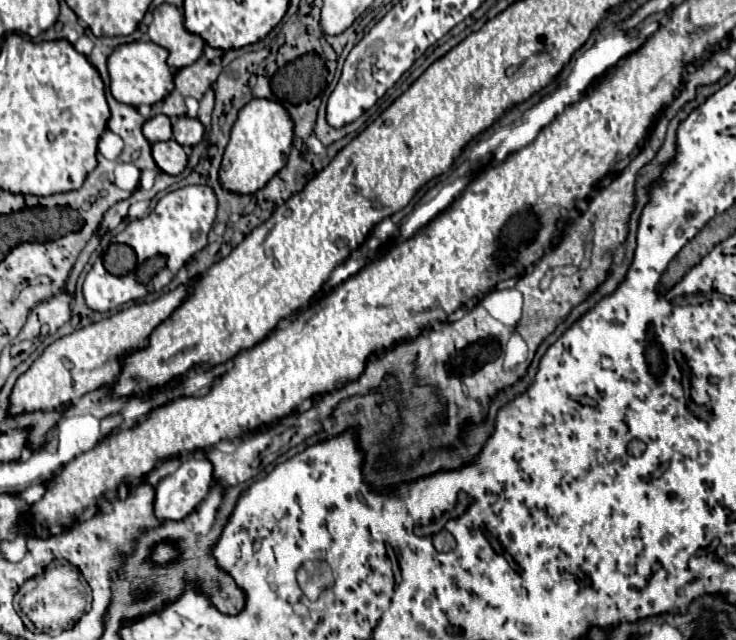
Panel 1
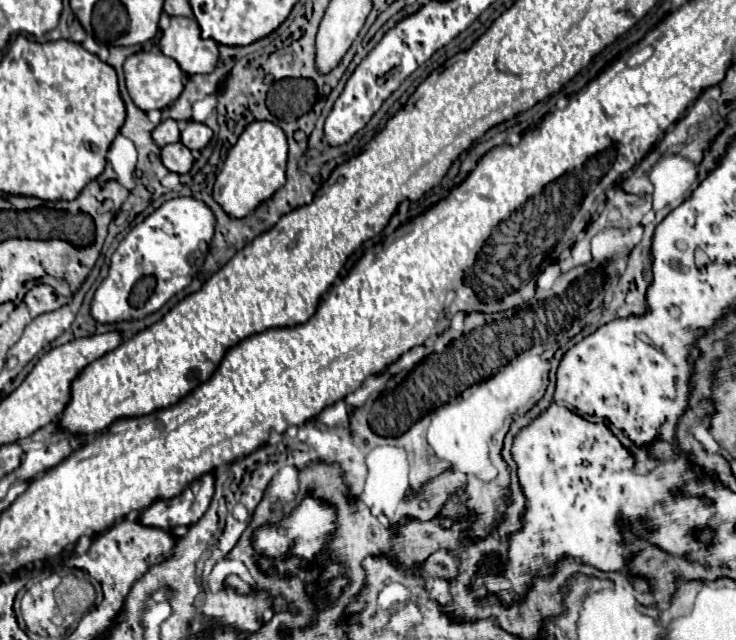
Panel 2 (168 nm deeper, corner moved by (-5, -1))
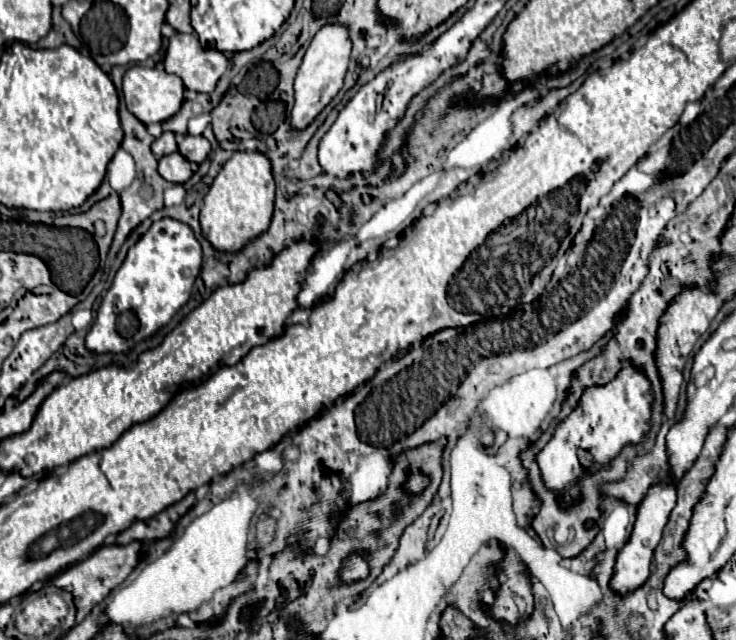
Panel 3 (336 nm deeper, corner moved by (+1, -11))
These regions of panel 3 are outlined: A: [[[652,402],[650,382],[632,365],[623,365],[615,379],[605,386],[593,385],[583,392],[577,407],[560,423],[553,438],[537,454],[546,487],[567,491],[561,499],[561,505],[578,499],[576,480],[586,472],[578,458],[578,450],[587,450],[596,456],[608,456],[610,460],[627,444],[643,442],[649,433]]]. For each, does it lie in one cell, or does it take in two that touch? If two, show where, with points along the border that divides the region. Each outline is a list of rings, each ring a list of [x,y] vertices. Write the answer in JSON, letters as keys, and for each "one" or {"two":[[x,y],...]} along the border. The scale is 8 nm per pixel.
{"A":"one"}

